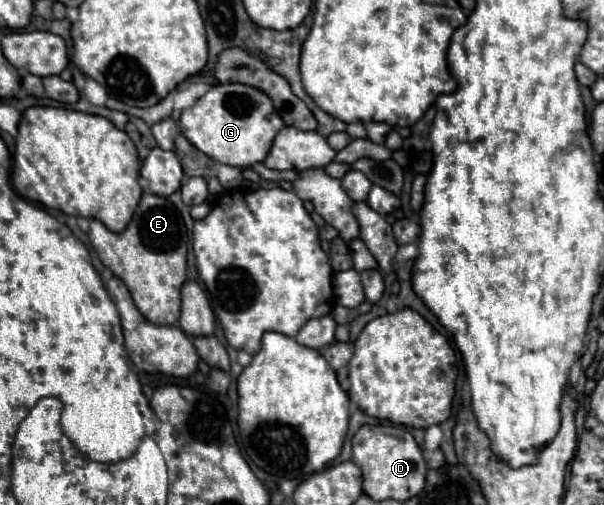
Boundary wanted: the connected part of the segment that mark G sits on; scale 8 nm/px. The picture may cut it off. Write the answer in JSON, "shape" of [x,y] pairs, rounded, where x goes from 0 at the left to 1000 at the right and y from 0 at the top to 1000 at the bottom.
{"shape":[[[364,164],[331,192],[321,212],[301,220],[298,251],[305,271],[354,319],[407,335],[440,315],[454,267],[474,248],[437,180],[401,164]]]}

